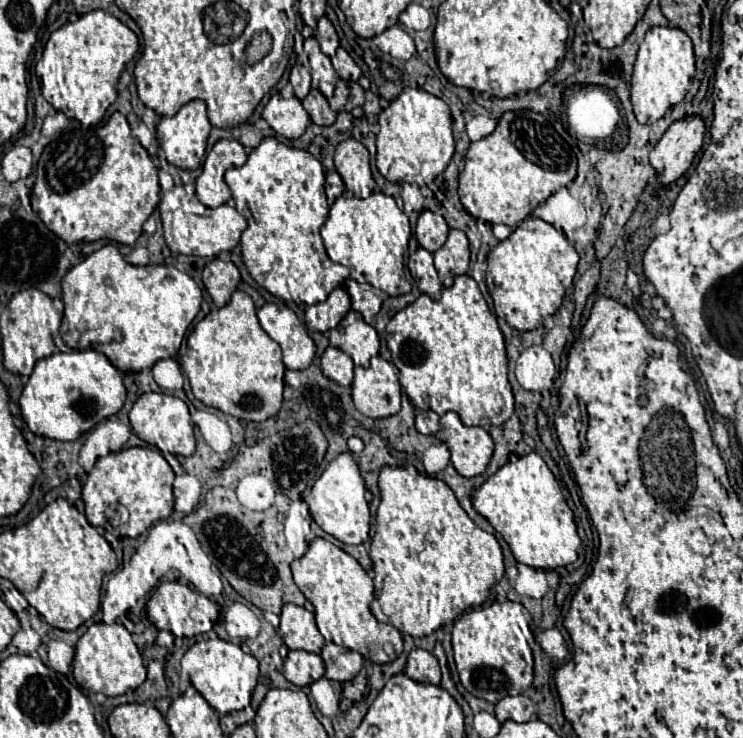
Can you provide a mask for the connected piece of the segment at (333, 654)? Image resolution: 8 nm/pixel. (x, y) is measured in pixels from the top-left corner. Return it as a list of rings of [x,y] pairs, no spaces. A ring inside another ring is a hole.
[[[328,642],[322,648],[322,660],[326,664],[326,674],[324,678],[336,680],[336,682],[348,682],[352,680],[360,668],[362,668],[362,656],[354,650],[348,650],[344,646],[338,646],[334,642]]]

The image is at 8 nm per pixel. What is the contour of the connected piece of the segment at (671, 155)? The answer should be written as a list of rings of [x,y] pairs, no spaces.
[[[690,116],[690,118],[682,118],[678,122],[674,122],[666,134],[660,138],[660,142],[654,146],[654,150],[650,152],[650,164],[658,174],[660,186],[670,186],[674,184],[678,178],[682,178],[686,174],[686,170],[692,166],[694,156],[698,154],[698,150],[704,144],[704,122],[698,116]]]

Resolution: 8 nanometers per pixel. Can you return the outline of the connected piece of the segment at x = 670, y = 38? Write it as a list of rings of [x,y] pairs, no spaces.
[[[670,26],[650,28],[638,50],[638,60],[634,64],[632,88],[630,88],[632,92],[630,100],[638,122],[654,124],[656,120],[665,116],[668,108],[682,102],[690,90],[694,74],[696,74],[694,50],[688,34],[682,32],[680,28],[670,28]]]

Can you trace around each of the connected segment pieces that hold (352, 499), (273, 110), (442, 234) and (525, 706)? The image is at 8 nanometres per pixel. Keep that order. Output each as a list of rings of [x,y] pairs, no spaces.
[[[344,452],[336,456],[322,472],[322,476],[314,482],[310,514],[324,532],[332,534],[344,544],[358,546],[368,538],[368,530],[370,530],[370,510],[364,492],[366,492],[366,484],[356,460],[352,458],[350,452]]]
[[[274,94],[264,106],[262,116],[270,124],[270,128],[292,140],[300,138],[310,122],[308,112],[302,108],[302,102],[296,96],[282,98],[280,94]]]
[[[424,210],[418,216],[418,224],[416,224],[416,238],[418,244],[422,248],[426,248],[428,252],[436,252],[448,236],[448,224],[440,214],[434,214],[430,210]]]
[[[518,694],[518,696],[506,696],[496,704],[496,718],[500,722],[514,720],[514,722],[528,722],[532,714],[536,712],[530,698]]]

